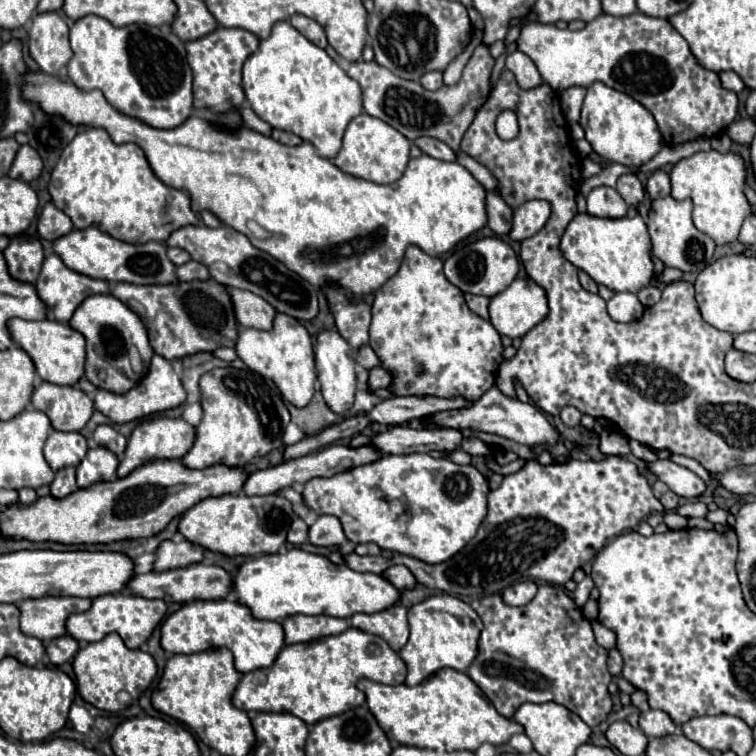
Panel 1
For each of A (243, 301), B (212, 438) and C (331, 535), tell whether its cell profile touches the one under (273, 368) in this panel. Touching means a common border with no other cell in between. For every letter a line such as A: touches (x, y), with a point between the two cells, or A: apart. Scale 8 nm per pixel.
A: touches (260, 329)
B: touches (257, 373)
C: apart

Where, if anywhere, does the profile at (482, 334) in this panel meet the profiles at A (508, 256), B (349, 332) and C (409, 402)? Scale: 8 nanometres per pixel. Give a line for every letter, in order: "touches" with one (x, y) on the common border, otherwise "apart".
A: touches (448, 280)
B: touches (369, 324)
C: touches (431, 396)

